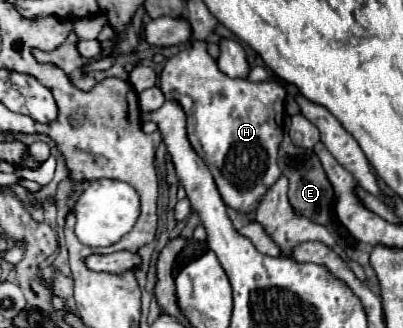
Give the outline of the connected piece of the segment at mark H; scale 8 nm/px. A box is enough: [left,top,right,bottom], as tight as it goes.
[160,41,286,215]

